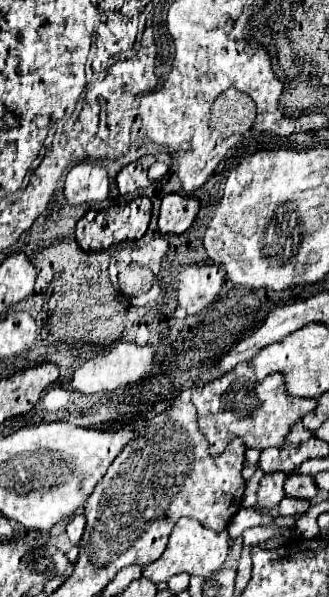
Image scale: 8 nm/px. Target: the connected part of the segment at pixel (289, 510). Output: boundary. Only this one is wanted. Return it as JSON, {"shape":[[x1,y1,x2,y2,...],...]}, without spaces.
{"shape":[[282,498,278,504,278,516,300,516,310,508,308,500,298,500,298,498]]}

